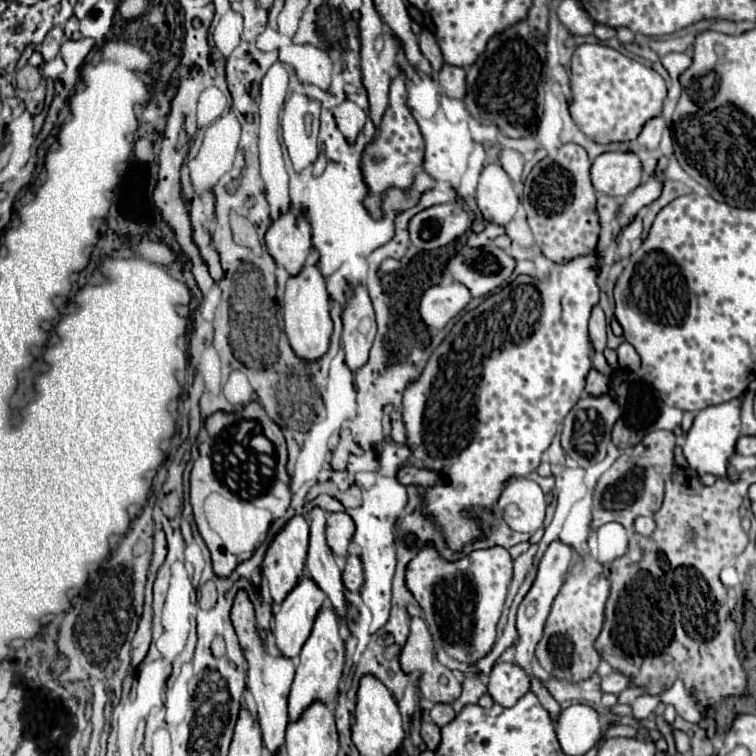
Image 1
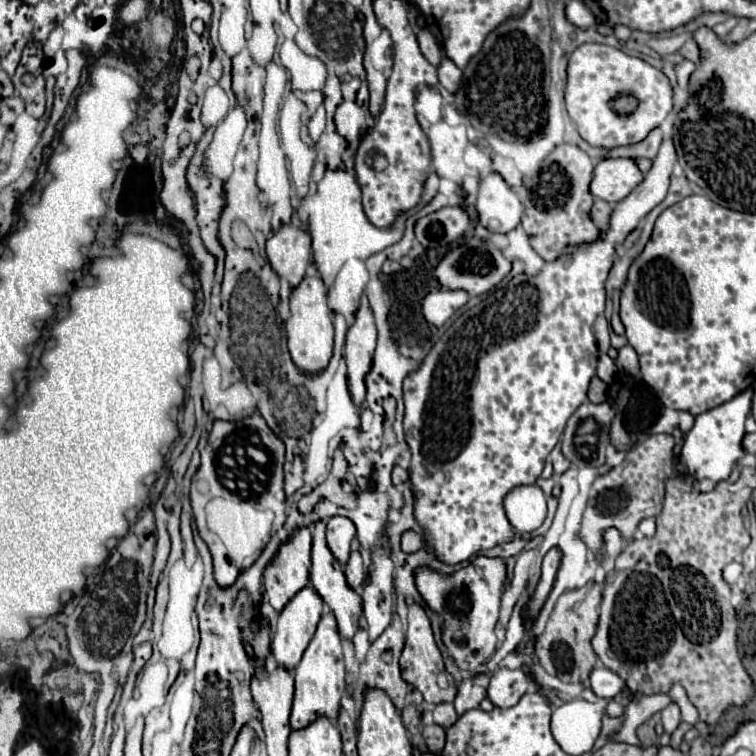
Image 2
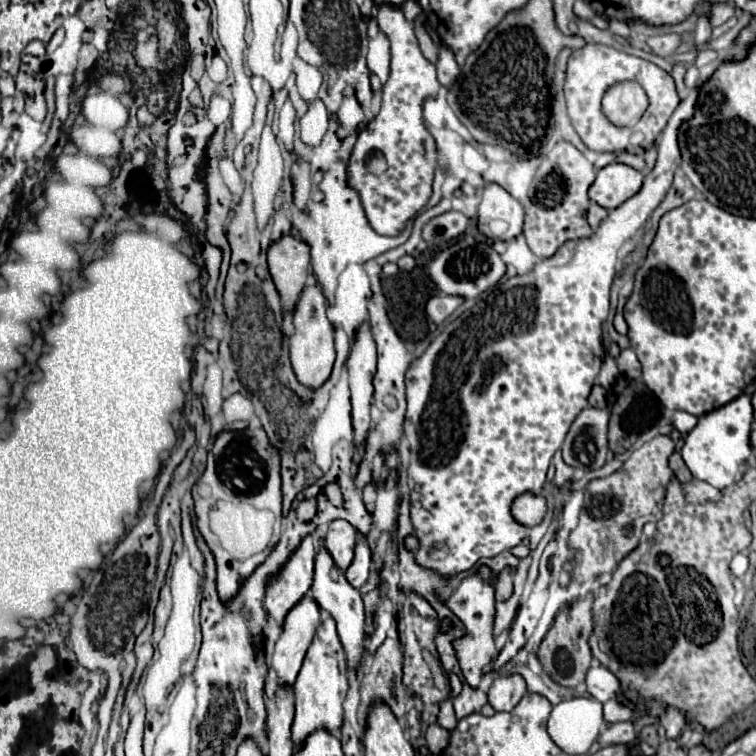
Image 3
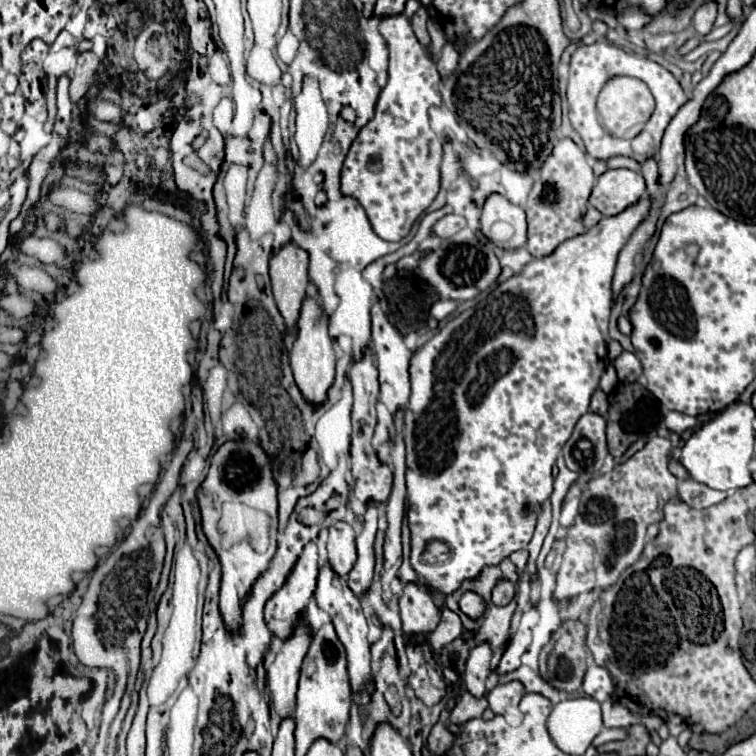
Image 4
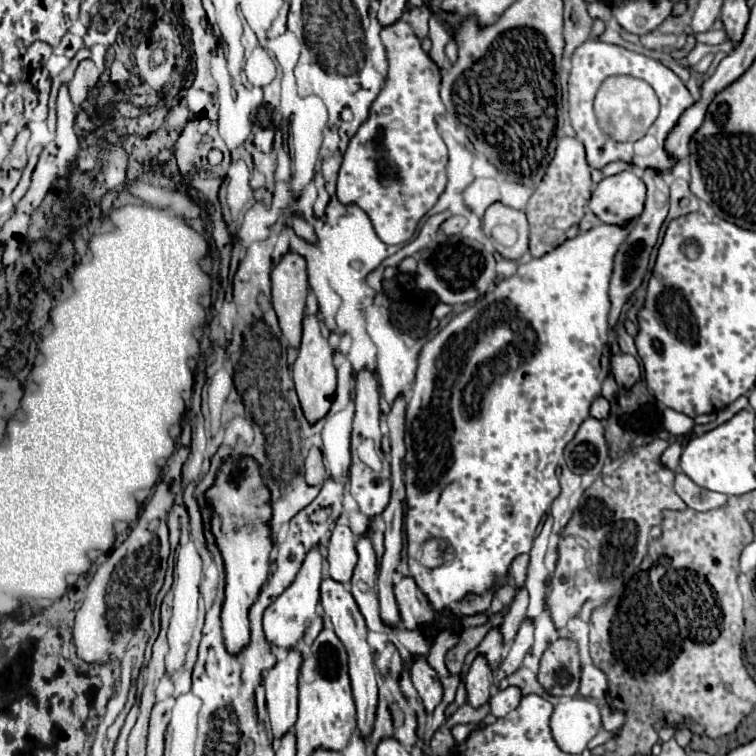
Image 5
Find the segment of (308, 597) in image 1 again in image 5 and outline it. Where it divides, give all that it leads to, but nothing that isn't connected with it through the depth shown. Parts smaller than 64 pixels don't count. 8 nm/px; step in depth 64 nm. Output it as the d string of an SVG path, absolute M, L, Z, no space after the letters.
M290 650L288 658L278 662L264 676L270 732L274 740L280 740L296 726L300 664L302 664L302 654L298 650Z

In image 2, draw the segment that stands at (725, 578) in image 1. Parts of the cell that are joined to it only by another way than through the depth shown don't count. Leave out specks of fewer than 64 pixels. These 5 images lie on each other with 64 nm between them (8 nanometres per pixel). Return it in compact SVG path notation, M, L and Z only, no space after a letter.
M734 560L732 564L728 564L728 566L724 568L724 578L726 578L728 584L734 584L740 576L742 576L742 564L740 564L738 560Z

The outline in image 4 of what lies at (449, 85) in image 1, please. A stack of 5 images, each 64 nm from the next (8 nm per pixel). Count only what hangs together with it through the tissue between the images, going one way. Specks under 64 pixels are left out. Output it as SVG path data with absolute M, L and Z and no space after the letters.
M448 42L442 52L440 52L440 60L438 60L438 72L442 76L450 76L458 66L458 50L452 42Z

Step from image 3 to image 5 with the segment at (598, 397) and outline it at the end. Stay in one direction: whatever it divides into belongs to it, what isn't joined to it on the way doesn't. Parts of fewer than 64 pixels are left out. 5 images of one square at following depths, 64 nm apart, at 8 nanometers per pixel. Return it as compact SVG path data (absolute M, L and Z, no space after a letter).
M602 396L596 398L594 404L592 404L592 408L590 408L590 416L596 418L596 420L606 420L608 414L610 414L610 404Z

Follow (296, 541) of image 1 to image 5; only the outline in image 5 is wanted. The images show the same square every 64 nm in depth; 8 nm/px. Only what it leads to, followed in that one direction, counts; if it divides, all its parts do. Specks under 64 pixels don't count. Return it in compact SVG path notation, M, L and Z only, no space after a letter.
M310 550L296 580L264 612L264 634L272 648L292 650L304 638L308 620L320 602L320 582L322 582L322 556L318 550Z

